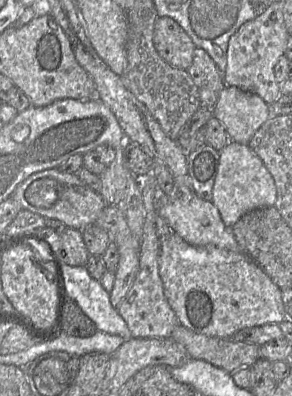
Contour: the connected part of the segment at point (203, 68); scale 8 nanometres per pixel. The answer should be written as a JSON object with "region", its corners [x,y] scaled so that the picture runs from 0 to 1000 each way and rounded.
{"region":[[[671,119],[658,162],[637,179],[675,217],[688,270],[729,278],[753,232],[774,217],[733,154],[705,129]]]}

